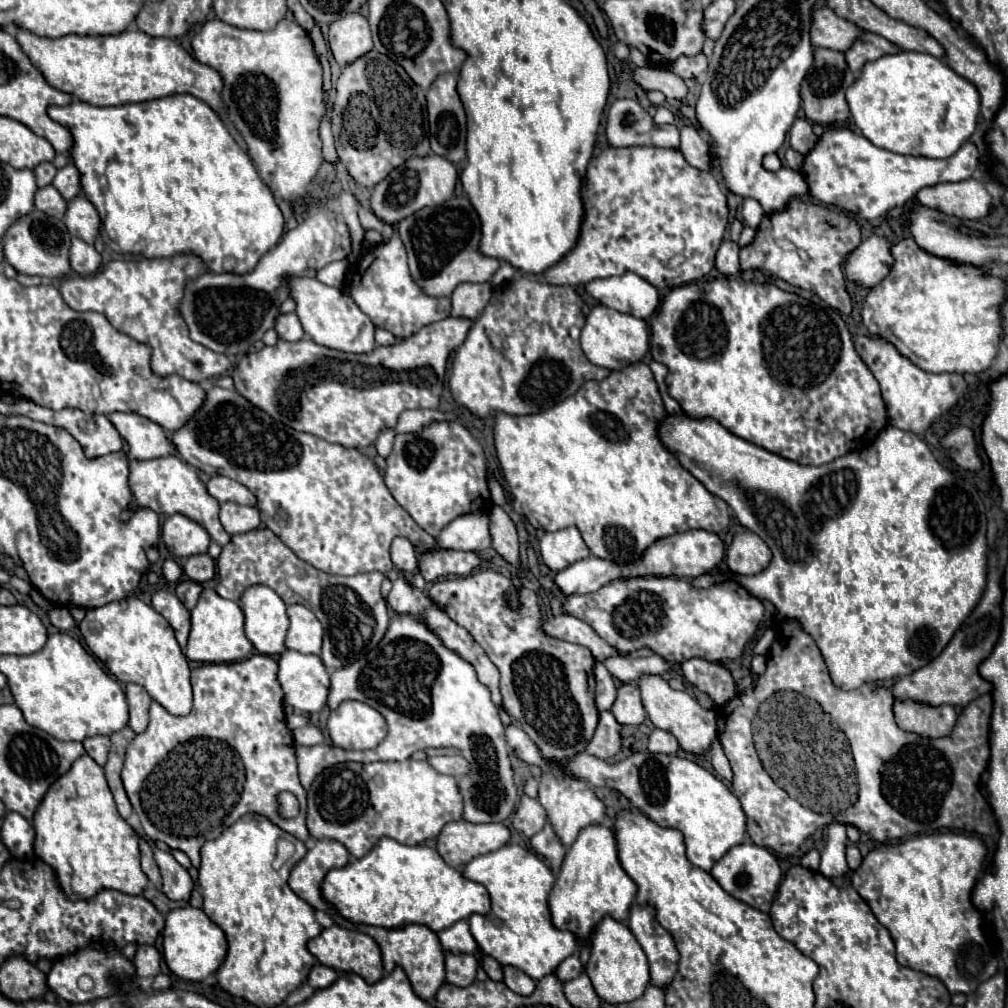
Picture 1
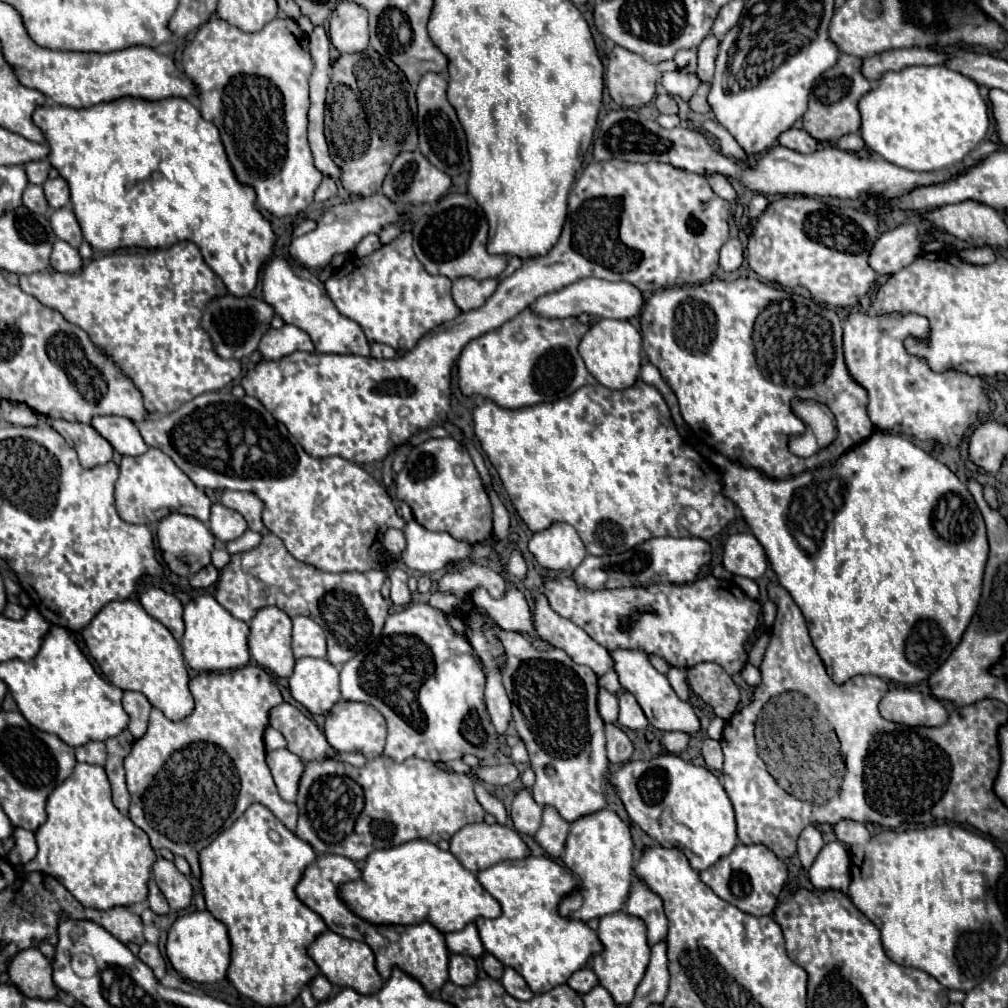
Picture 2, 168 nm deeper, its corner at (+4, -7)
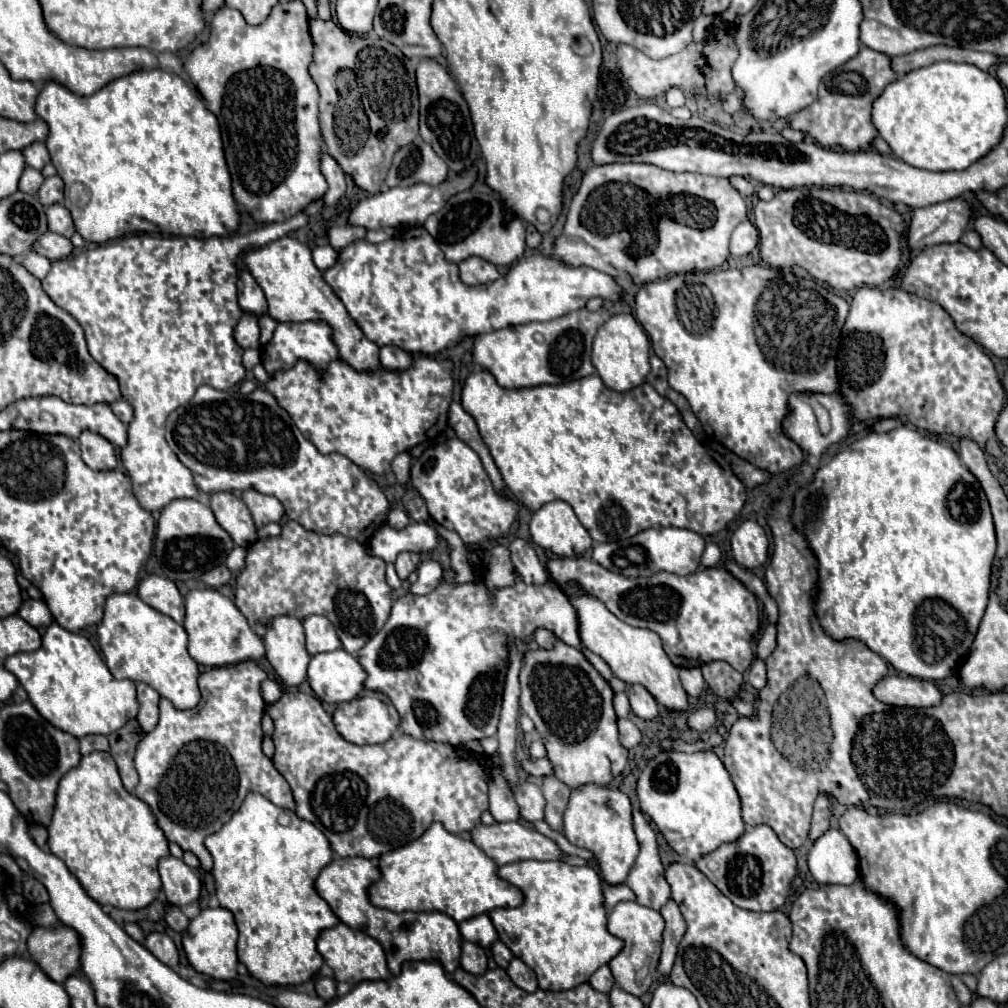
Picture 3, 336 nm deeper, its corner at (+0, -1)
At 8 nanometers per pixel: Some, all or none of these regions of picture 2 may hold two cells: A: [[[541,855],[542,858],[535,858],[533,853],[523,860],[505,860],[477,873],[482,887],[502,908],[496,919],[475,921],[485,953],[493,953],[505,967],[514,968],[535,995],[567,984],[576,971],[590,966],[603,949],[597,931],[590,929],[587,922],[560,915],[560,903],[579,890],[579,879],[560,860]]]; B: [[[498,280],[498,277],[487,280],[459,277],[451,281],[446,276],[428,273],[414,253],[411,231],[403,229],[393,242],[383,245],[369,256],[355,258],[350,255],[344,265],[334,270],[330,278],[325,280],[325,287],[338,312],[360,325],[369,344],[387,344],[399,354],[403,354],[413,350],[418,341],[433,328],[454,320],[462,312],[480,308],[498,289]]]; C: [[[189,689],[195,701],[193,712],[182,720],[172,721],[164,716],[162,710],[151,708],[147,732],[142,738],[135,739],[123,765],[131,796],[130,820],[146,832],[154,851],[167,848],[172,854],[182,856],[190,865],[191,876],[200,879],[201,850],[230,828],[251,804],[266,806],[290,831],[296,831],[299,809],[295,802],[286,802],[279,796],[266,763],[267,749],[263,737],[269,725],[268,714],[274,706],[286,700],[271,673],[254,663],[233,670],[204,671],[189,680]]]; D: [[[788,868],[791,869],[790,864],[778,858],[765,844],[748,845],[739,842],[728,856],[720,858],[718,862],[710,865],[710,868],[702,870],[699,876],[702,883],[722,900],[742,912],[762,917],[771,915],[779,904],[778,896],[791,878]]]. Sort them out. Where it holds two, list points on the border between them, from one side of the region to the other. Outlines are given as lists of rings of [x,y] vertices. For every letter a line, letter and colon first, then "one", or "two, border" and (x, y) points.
A: one
B: two, border (453, 281), (450, 289), (451, 296), (454, 303), (462, 311)
C: one
D: one

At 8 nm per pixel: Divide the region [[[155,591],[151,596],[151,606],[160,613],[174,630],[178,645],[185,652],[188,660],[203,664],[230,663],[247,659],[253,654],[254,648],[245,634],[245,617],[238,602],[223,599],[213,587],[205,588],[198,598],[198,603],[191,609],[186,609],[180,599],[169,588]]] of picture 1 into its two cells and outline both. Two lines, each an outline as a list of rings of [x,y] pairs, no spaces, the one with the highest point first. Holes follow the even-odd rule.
[[[213,587],[205,588],[191,609],[191,629],[185,657],[203,664],[230,663],[247,659],[254,648],[245,634],[245,617],[238,602],[223,599]]]
[[[169,588],[169,591],[164,589],[157,590],[151,595],[151,606],[168,621],[174,630],[178,645],[185,651],[191,629],[191,612],[182,605],[172,589]]]

